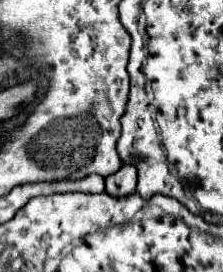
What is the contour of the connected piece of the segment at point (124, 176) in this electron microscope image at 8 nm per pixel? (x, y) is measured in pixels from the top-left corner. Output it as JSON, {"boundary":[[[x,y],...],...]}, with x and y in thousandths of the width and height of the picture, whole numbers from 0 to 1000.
{"boundary":[[[574,603],[547,610],[520,640],[475,654],[475,713],[511,728],[556,728],[583,721],[610,691],[610,632]]]}

